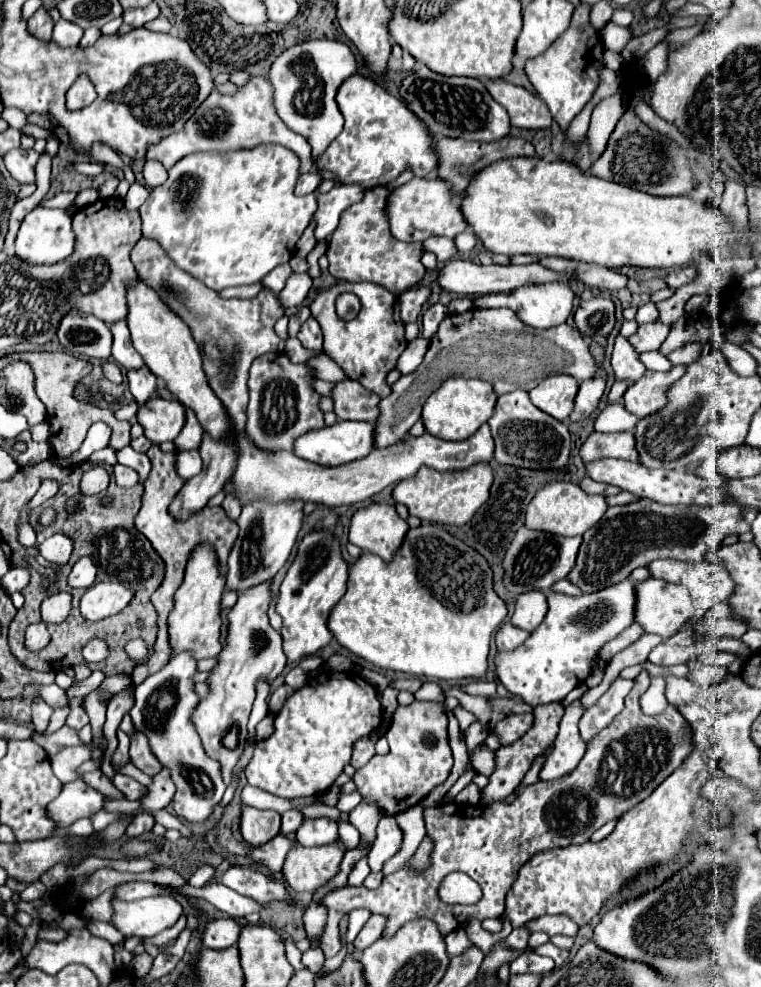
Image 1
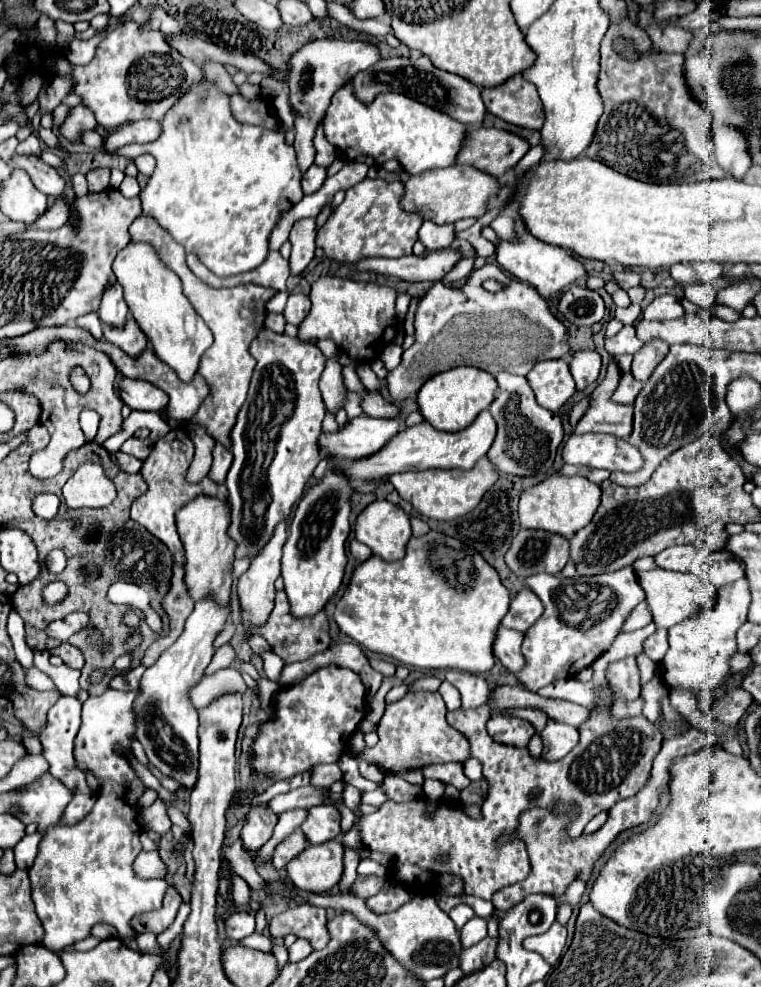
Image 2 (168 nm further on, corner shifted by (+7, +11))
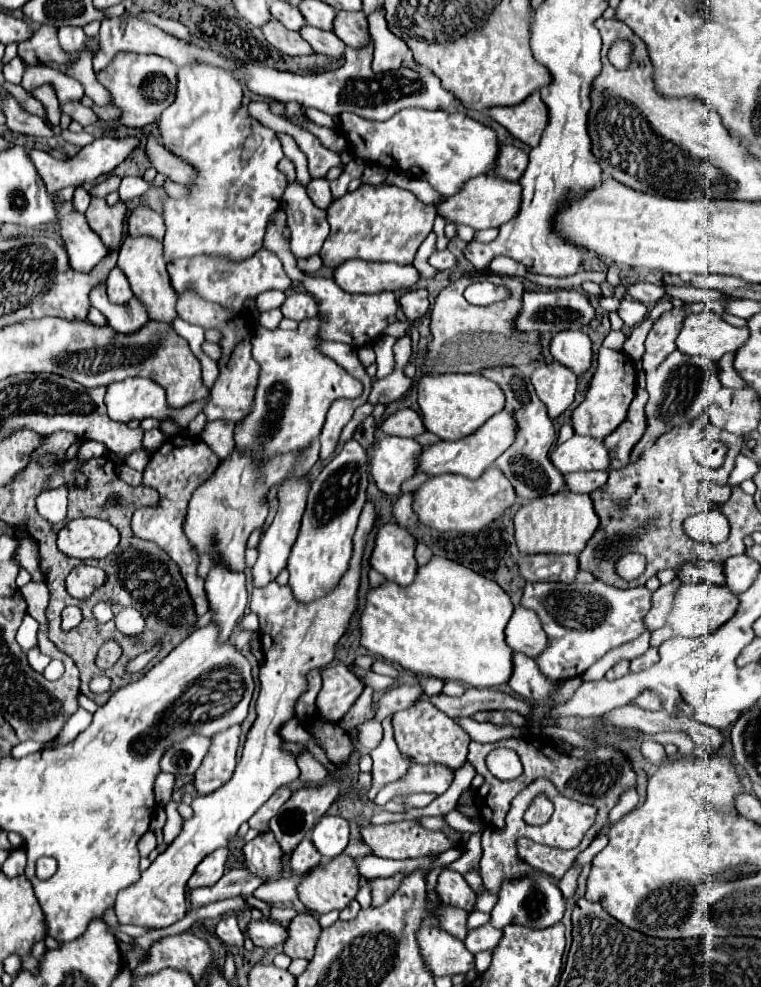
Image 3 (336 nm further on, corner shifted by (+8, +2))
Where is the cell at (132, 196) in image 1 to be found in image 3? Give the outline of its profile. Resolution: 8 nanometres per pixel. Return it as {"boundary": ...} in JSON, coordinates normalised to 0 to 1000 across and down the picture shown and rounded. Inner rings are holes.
{"boundary":[[[163,179],[155,196],[158,196],[158,202],[166,204],[166,202],[179,202],[179,200],[189,198],[194,194],[194,189],[197,187],[187,179]]]}

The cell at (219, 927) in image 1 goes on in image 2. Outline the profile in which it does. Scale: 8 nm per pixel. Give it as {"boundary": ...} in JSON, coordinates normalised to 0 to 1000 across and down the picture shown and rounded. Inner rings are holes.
{"boundary":[[[306,922],[296,928],[296,946],[301,952],[314,954],[322,948],[332,946],[335,942],[335,928],[325,922]]]}

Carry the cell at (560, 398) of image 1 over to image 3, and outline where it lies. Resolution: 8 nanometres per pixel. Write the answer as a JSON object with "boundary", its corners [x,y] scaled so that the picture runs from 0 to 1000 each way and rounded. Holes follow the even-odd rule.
{"boundary":[[[733,366],[710,368],[699,378],[699,390],[710,406],[717,410],[720,422],[731,425],[754,406],[757,380]]]}

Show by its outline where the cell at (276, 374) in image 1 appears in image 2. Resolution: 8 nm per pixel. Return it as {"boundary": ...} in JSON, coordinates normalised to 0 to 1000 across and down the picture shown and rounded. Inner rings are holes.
{"boundary":[[[348,332],[330,347],[327,357],[338,365],[338,371],[332,375],[325,405],[311,419],[311,430],[304,436],[309,466],[296,488],[304,509],[304,533],[298,541],[309,549],[311,567],[332,567],[340,557],[346,557],[346,553],[359,545],[361,533],[382,525],[388,509],[398,503],[401,490],[419,470],[422,458],[417,454],[417,444],[422,440],[422,428],[427,421],[427,409],[417,391],[427,373],[427,363],[417,351],[398,349],[396,344],[385,344],[375,338],[361,338]]]}

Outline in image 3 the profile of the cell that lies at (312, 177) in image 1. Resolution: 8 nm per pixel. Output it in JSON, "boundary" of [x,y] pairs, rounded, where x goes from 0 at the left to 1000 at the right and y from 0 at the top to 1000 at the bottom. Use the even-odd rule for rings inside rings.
{"boundary":[[[410,181],[407,187],[402,189],[405,200],[413,204],[415,210],[431,212],[436,206],[436,196],[434,196],[434,185],[431,181]]]}

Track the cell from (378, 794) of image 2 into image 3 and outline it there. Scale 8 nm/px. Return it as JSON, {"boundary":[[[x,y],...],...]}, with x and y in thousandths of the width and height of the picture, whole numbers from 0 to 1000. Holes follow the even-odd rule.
{"boundary":[[[507,726],[502,730],[505,737],[505,749],[502,753],[486,763],[491,777],[489,777],[489,796],[484,802],[484,810],[491,811],[497,801],[518,791],[523,791],[528,785],[534,785],[539,771],[523,761],[523,755],[518,753],[515,743],[515,726]]]}

